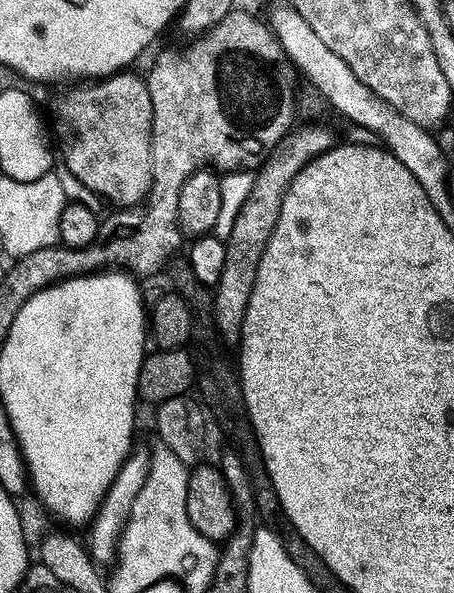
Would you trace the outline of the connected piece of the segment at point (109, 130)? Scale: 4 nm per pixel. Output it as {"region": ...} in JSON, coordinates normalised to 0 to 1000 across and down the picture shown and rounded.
{"region":[[[295,118],[253,121],[249,128],[227,128],[200,133],[196,138],[163,138],[156,148],[145,148],[119,169],[110,189],[119,194],[119,223],[128,228],[128,243],[137,248],[137,263],[145,268],[145,283],[192,317],[233,337],[244,337],[262,352],[295,351],[311,346],[330,327],[335,307],[335,165],[326,159],[326,145],[319,133]]]}

